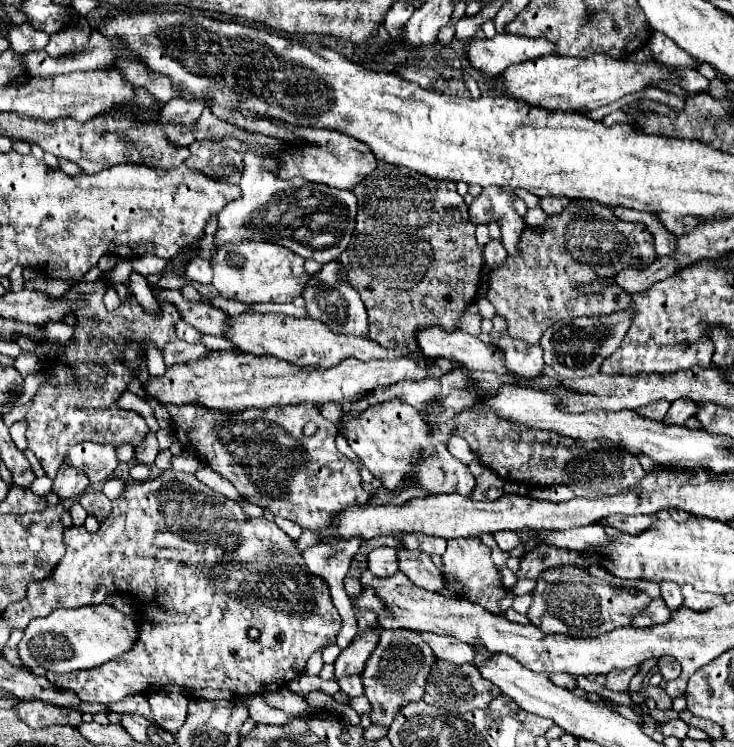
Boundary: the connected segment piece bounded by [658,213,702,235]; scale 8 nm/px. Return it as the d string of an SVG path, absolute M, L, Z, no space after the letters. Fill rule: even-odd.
M658 213L658 217L660 217L660 223L666 227L666 231L674 235L684 235L686 231L692 231L698 223L702 223L702 221L696 221L696 217L672 217L670 213Z

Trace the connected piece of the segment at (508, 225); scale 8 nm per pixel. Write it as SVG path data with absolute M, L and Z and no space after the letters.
M488 187L482 189L482 193L474 199L470 205L470 221L480 225L480 223L490 223L496 221L502 231L502 243L508 255L516 255L518 243L520 243L520 233L526 229L526 223L518 217L516 209L512 207L514 201L518 199L516 193L508 193L504 189Z

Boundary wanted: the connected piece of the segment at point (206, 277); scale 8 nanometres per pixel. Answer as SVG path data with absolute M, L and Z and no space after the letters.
M194 257L188 265L186 265L186 275L192 281L198 283L210 283L212 281L212 269L210 269L210 261L202 259L202 257Z

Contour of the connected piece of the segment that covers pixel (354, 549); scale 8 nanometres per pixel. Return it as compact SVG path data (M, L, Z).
M352 537L352 541L328 541L328 543L318 543L318 545L306 549L306 551L302 553L302 555L304 555L304 561L306 561L306 565L308 565L308 571L310 571L310 573L316 573L316 575L320 575L320 577L326 579L326 583L328 583L328 587L330 587L330 593L332 593L334 607L336 607L338 613L342 615L342 629L340 629L338 641L336 641L336 645L338 645L340 649L344 649L344 647L354 639L354 635L358 633L358 625L356 625L356 617L354 617L354 611L352 611L352 603L350 603L350 597L348 597L348 593L346 593L346 589L344 589L344 577L346 577L346 573L348 573L348 569L350 569L350 563L352 563L352 559L354 559L354 555L358 553L358 549L360 549L362 543L364 543L364 541L360 541L360 537Z

